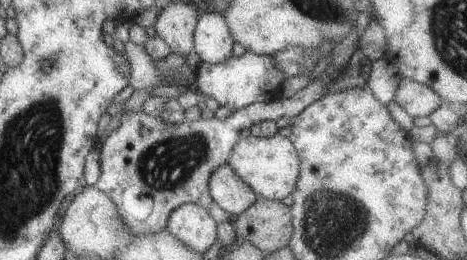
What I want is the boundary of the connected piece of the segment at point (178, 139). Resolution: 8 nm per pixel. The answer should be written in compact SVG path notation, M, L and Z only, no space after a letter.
M340 69L333 76L322 72L290 98L249 104L234 111L226 120L201 118L173 125L142 111L121 114L118 127L113 128L99 145L101 171L93 186L114 203L132 234L164 230L170 211L181 204L210 207L213 200L208 179L216 168L227 162L232 145L239 139L239 130L263 120L292 118L306 105L323 97L337 75L341 75Z

